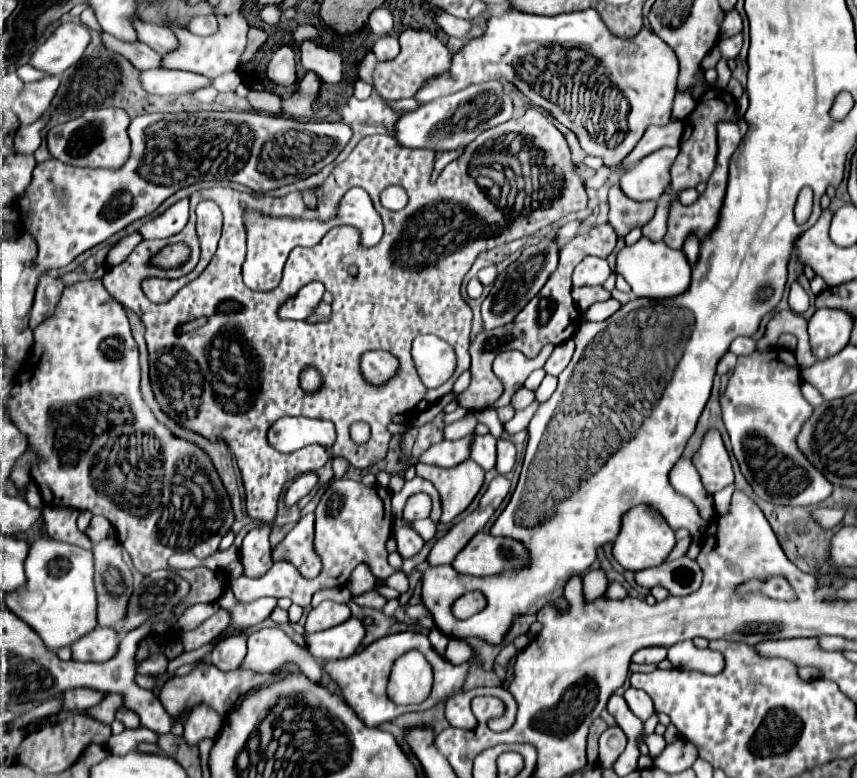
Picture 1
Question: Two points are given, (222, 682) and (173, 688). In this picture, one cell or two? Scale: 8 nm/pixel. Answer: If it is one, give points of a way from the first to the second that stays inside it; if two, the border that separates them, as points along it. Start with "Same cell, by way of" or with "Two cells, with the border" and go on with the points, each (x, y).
Same cell, by way of (197, 690)

